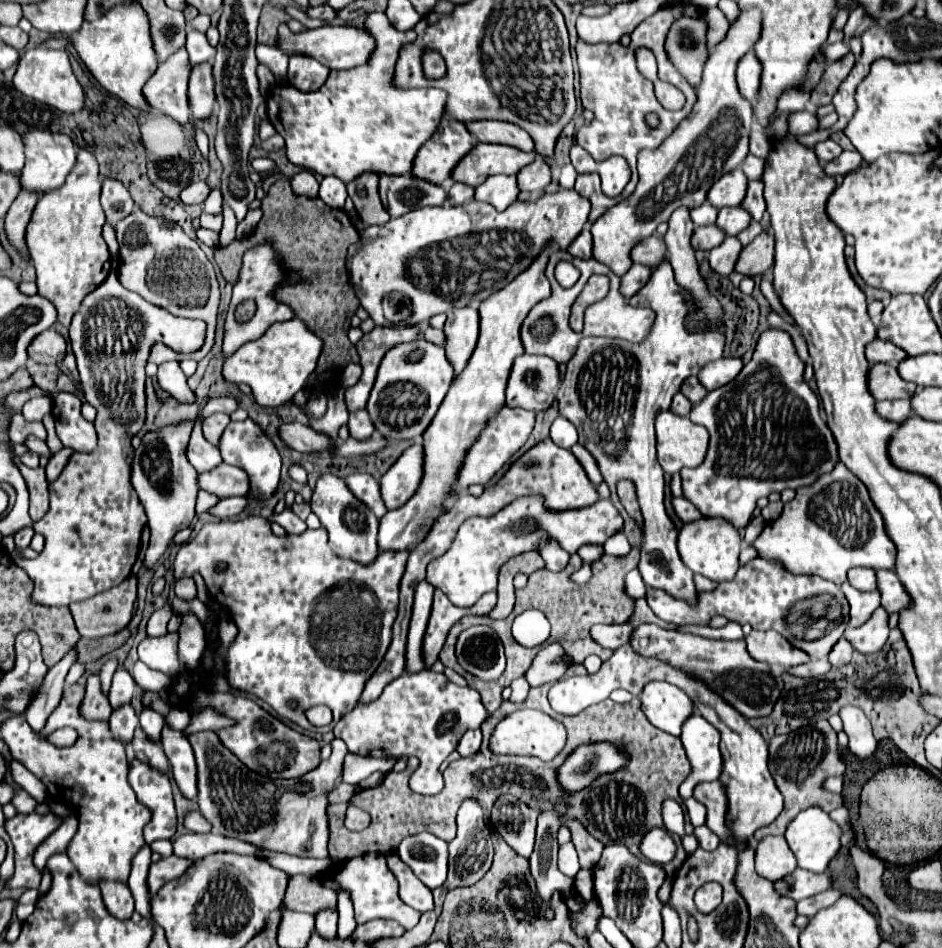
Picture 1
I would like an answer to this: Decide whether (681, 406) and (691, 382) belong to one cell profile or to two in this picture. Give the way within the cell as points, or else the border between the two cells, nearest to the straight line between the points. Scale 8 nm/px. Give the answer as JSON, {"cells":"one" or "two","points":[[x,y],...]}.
{"cells":"two","points":[[681,392],[693,403],[693,405]]}

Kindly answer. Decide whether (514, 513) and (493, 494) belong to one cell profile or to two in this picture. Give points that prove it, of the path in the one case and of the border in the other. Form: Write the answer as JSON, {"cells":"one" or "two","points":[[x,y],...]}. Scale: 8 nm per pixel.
{"cells":"two","points":[[477,517],[495,515],[500,509],[512,503],[512,501],[525,496],[535,495]]}

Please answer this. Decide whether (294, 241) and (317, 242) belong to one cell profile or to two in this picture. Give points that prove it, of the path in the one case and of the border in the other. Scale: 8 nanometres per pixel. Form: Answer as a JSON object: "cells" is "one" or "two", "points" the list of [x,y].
{"cells":"one","points":[[307,243]]}

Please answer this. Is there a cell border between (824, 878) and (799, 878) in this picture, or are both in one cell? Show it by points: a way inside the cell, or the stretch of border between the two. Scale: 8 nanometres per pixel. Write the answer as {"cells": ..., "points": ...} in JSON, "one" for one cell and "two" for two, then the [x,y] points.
{"cells":"one","points":[[810,886]]}

